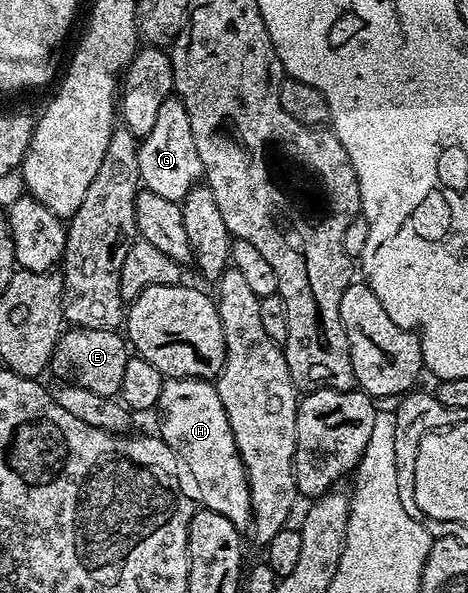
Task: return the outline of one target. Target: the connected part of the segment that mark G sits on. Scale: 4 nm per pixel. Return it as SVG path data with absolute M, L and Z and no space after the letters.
M175 95L162 103L154 128L139 142L136 154L141 186L154 191L154 195L162 195L162 199L183 202L185 195L196 188L204 176L198 147L194 147L194 131L190 131L190 115L186 115L186 107Z

